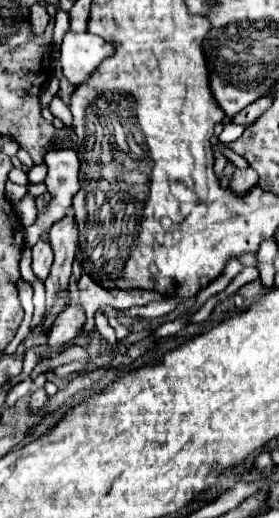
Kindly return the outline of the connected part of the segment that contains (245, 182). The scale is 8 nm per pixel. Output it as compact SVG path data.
M235 170L233 176L231 176L231 182L229 182L229 188L231 188L235 194L245 194L245 192L249 192L255 184L257 184L257 174L255 174L255 170Z

